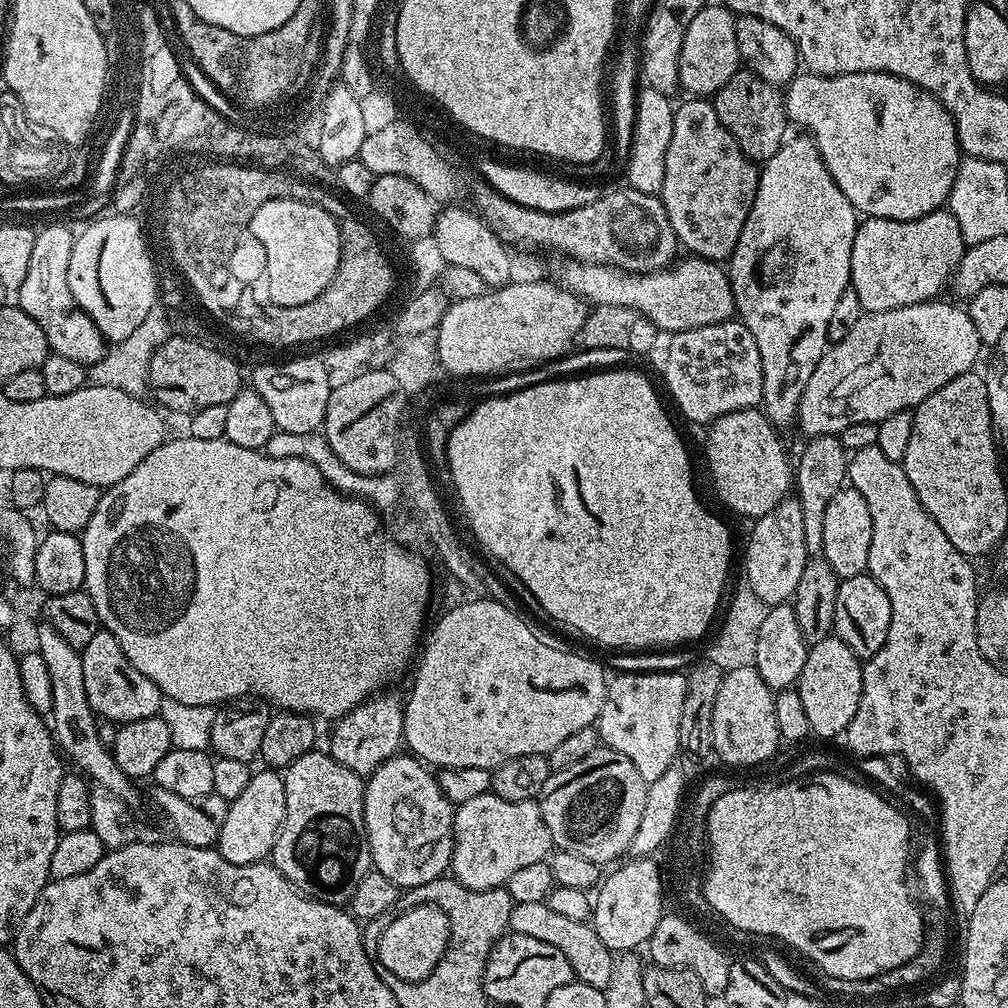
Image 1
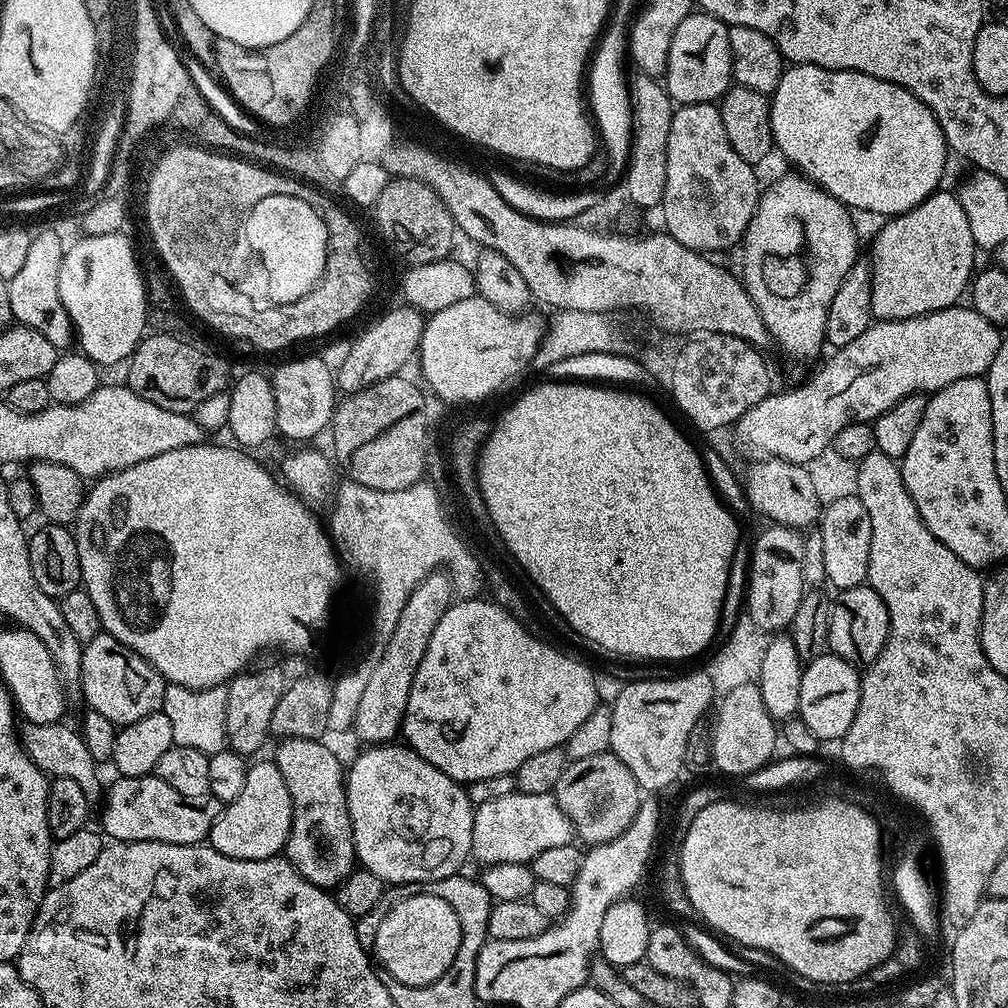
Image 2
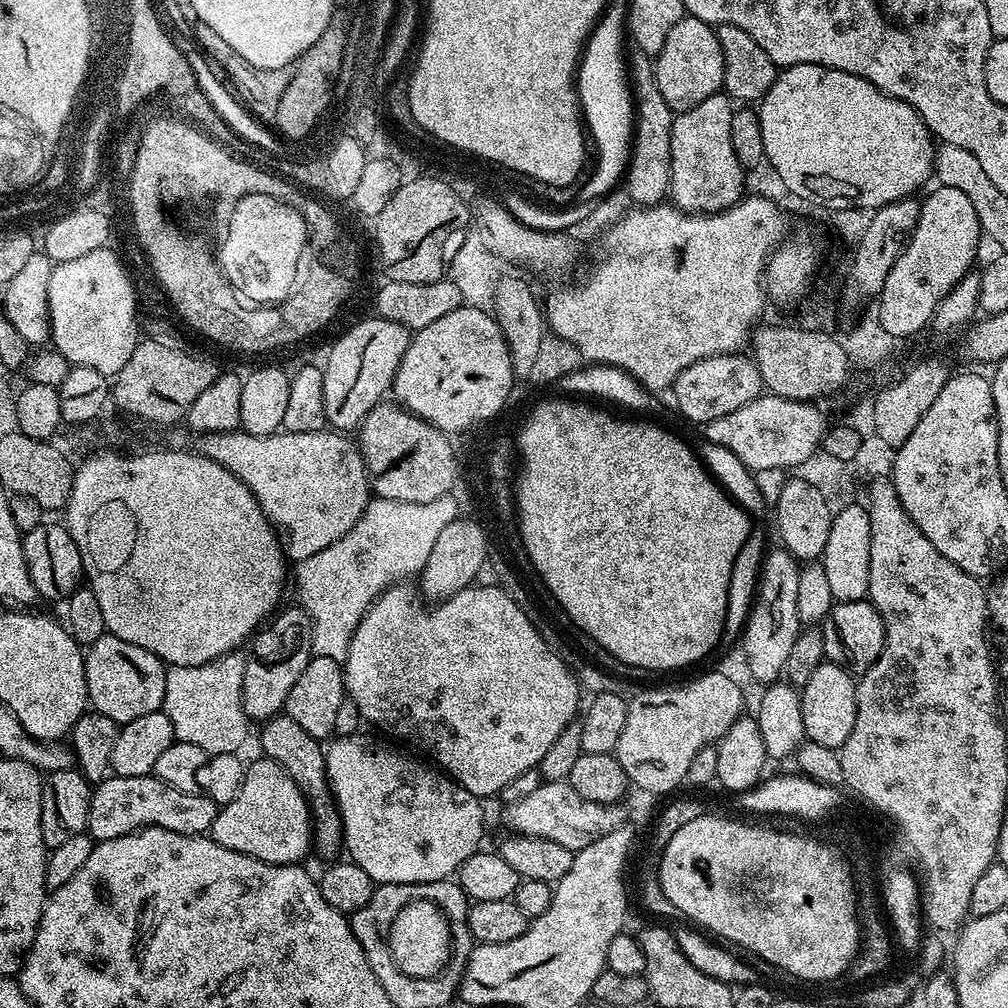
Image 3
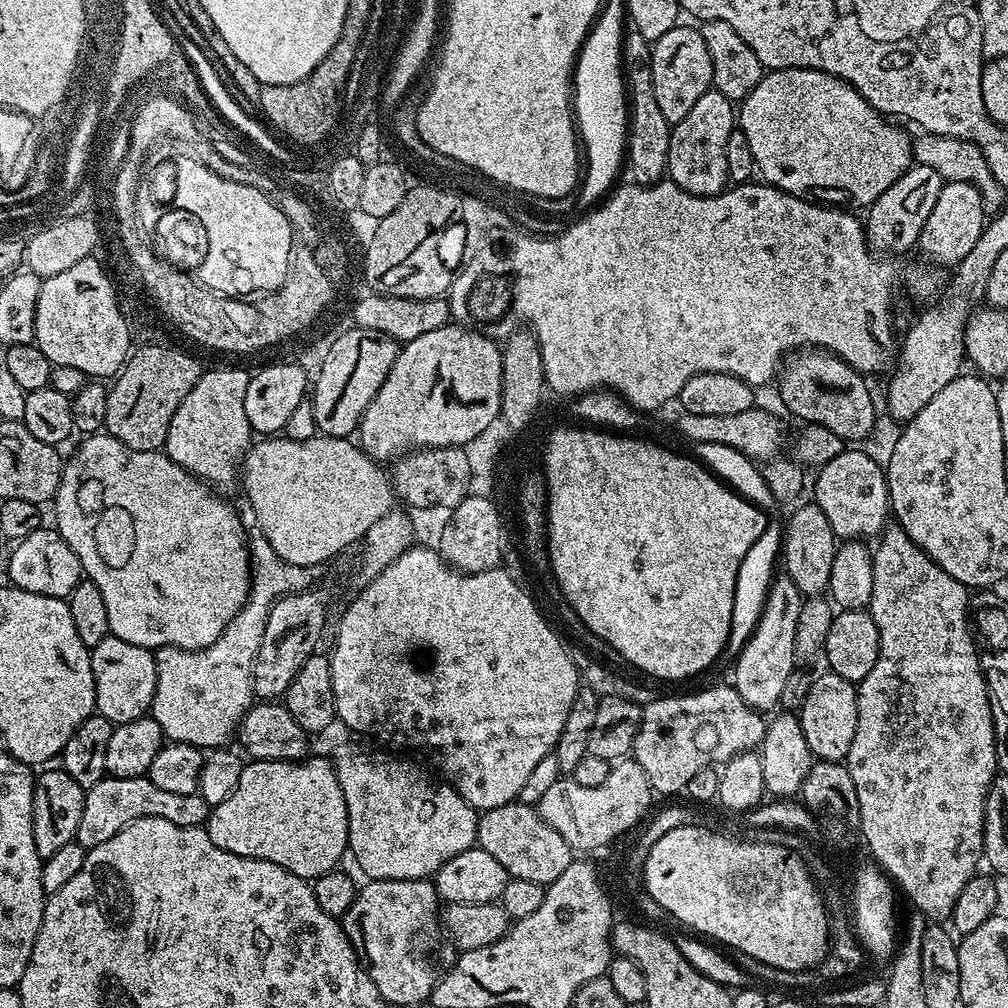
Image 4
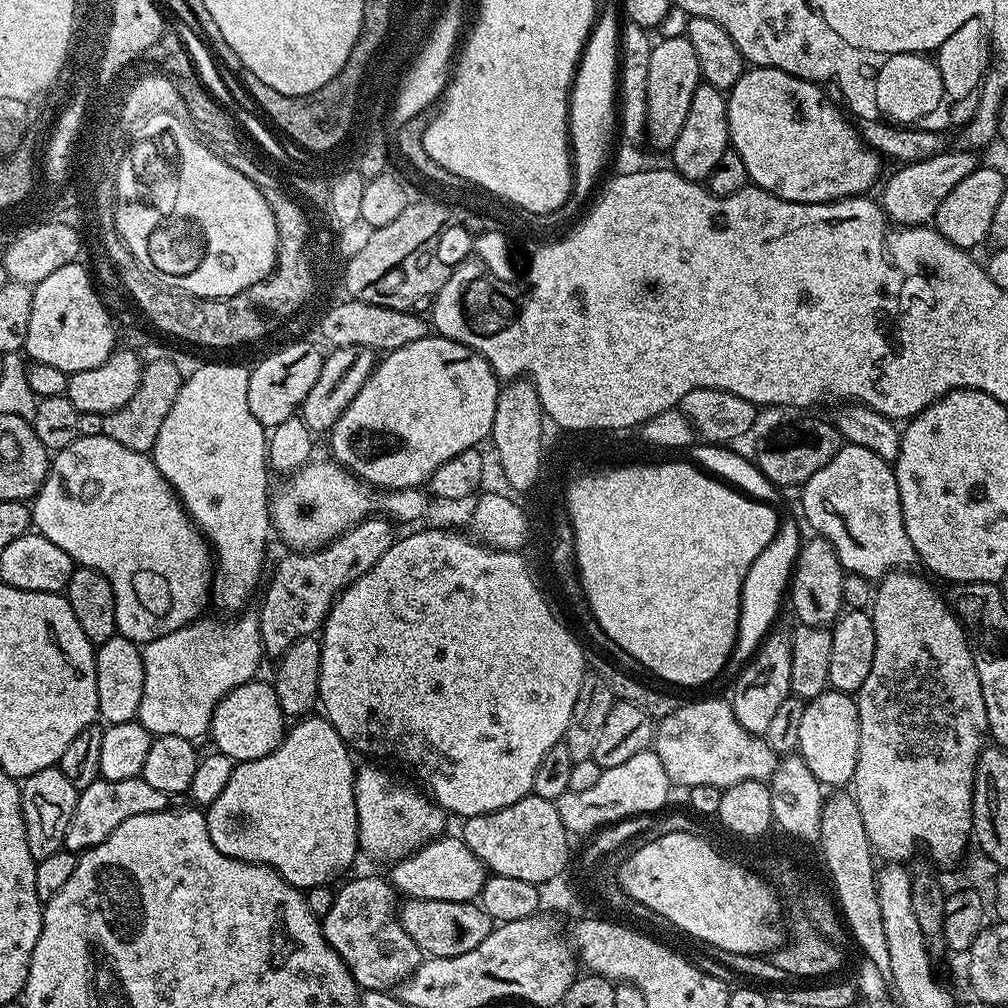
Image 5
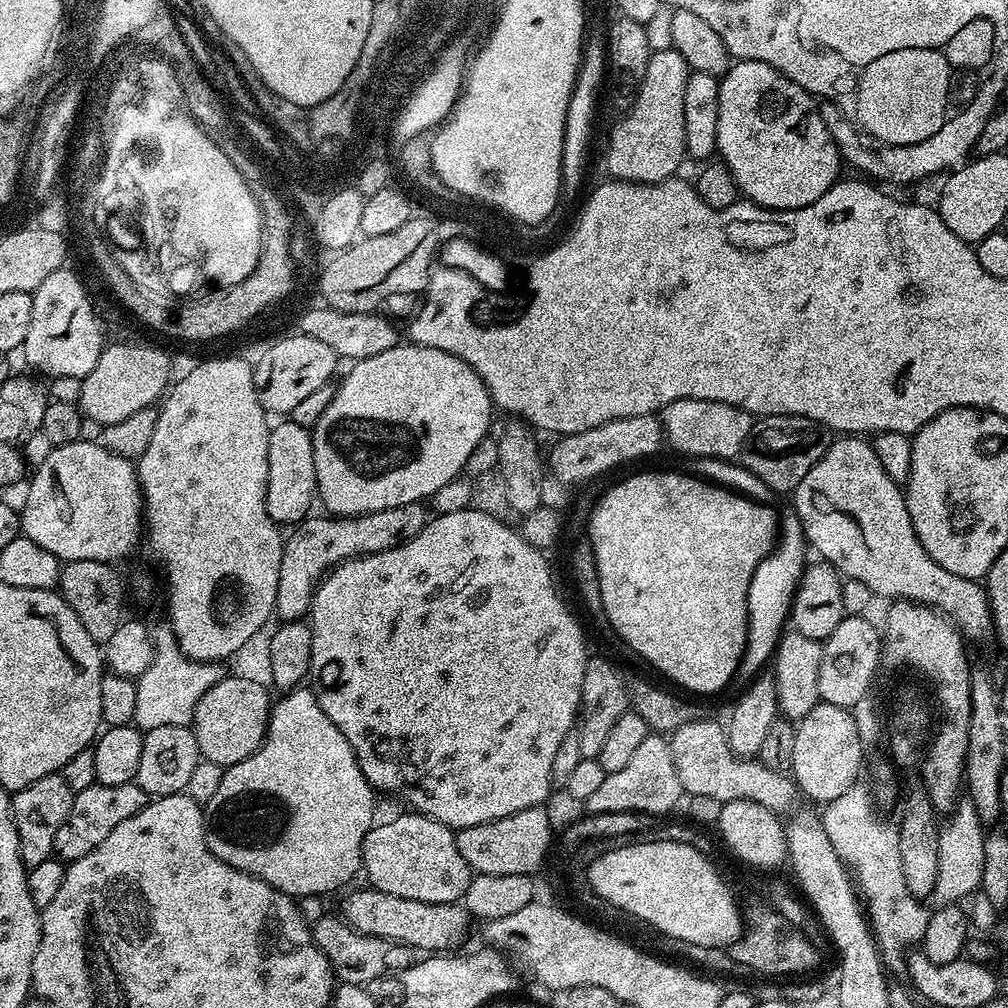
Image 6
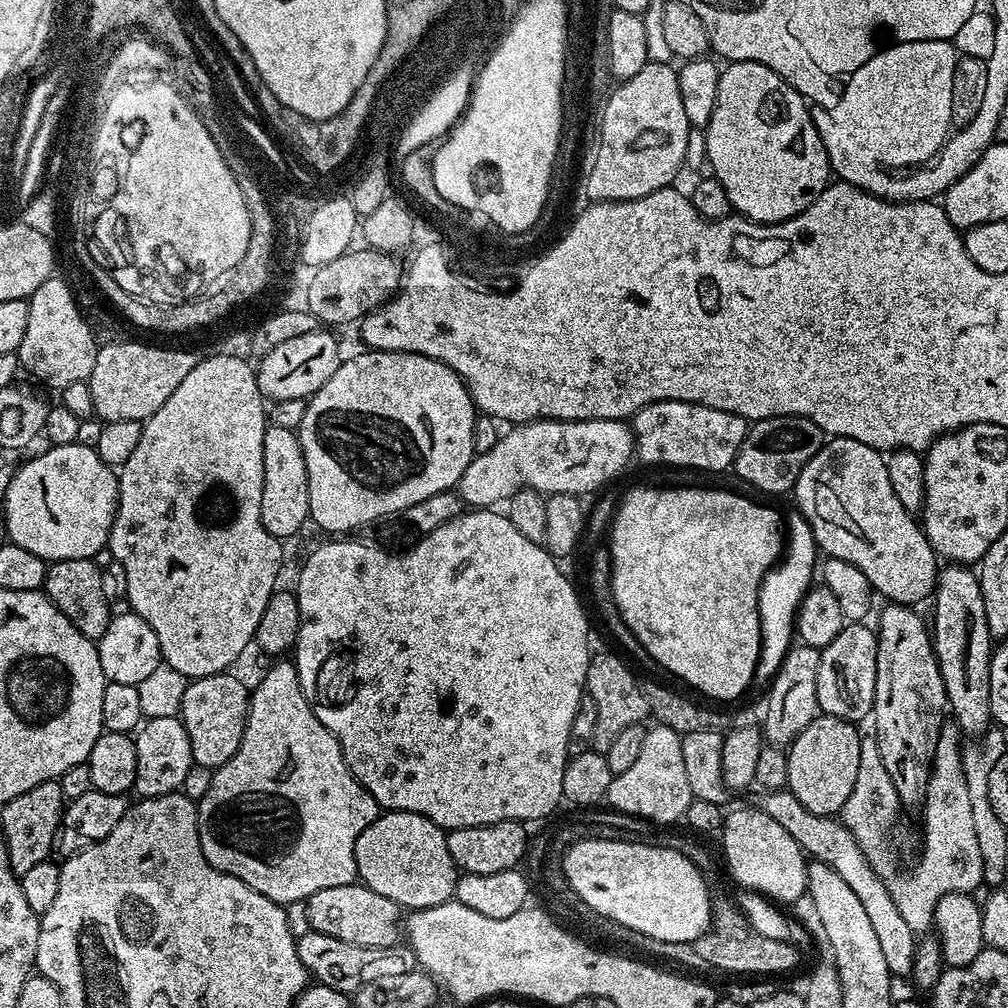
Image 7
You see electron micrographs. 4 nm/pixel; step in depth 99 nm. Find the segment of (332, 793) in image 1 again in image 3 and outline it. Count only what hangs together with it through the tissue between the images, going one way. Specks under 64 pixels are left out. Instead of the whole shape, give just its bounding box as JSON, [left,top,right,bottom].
[260,715,344,858]

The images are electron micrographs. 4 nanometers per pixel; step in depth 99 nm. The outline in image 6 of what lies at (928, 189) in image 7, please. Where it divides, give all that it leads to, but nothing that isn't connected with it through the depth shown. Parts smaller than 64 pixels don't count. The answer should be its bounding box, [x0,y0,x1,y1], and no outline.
[831,96,989,184]

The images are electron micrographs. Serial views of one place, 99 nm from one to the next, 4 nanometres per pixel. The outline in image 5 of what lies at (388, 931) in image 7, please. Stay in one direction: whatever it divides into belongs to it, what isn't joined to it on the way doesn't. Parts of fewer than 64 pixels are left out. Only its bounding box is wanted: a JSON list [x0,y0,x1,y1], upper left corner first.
[398,898,494,958]

